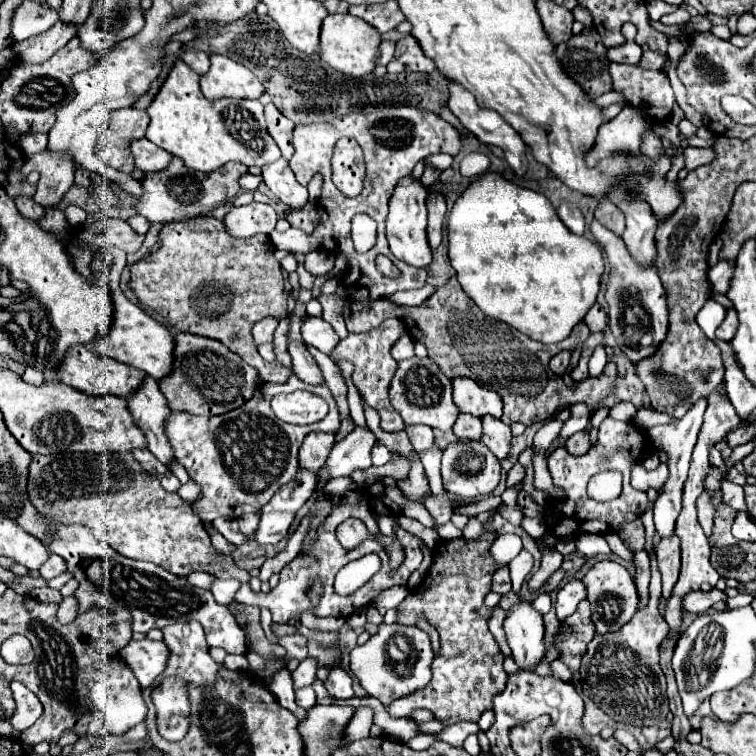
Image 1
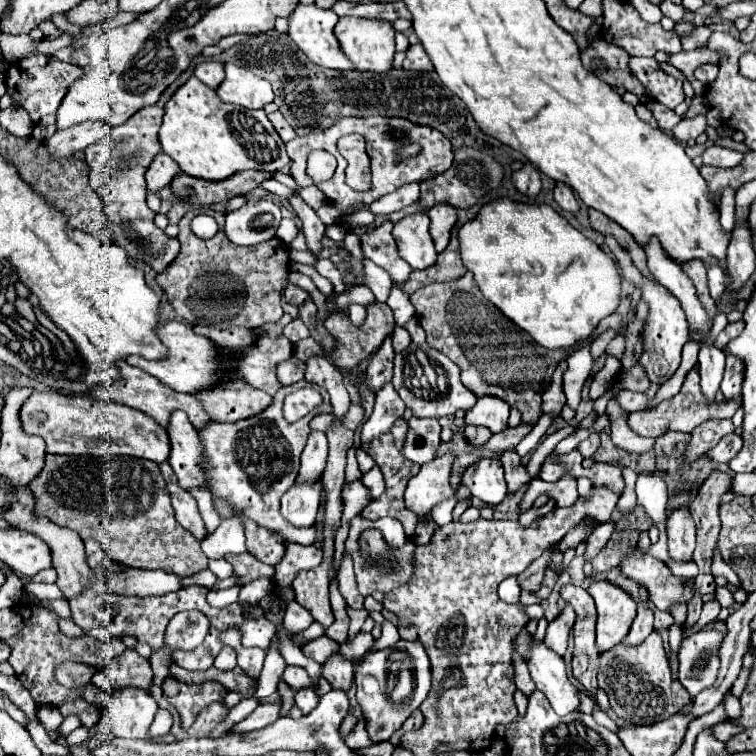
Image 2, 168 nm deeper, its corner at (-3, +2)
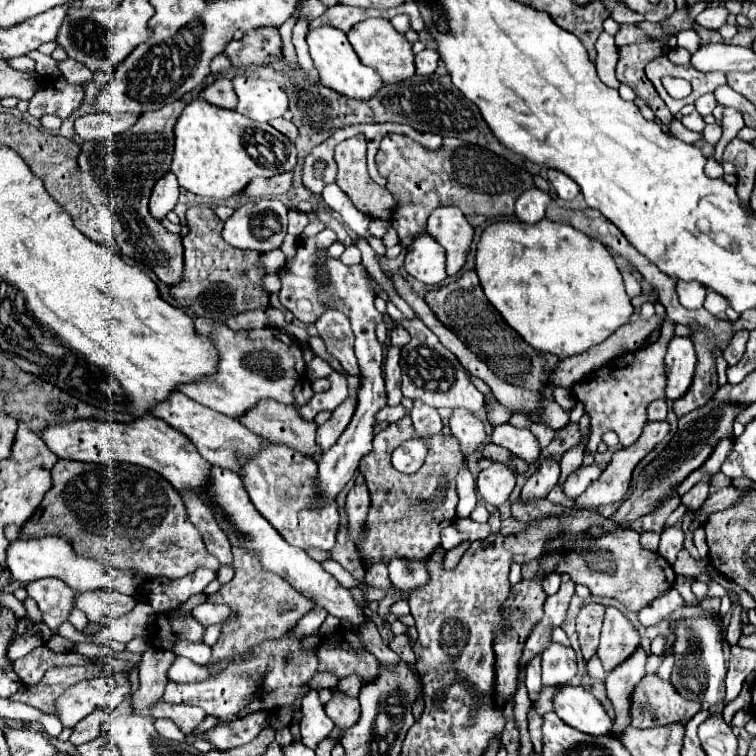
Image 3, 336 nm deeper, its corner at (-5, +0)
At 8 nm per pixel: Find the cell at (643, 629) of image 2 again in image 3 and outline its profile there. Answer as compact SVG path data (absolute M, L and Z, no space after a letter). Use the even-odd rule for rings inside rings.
M637 648L635 656L629 656L623 664L619 664L619 668L609 672L605 678L607 696L615 708L613 736L623 734L625 728L631 724L631 694L635 690L635 684L639 684L645 676L645 662L647 654L643 652L643 648Z

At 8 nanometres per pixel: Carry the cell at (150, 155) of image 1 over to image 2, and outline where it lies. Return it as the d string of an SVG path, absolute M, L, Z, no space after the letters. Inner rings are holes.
M159 152L147 170L147 190L155 192L167 186L177 174L179 174L177 162L173 162L173 158L169 158L167 154Z

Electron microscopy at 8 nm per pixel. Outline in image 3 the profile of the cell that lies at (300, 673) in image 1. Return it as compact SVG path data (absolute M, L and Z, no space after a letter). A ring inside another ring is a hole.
M311 690L303 698L301 710L303 710L303 720L301 720L301 738L303 738L303 744L307 748L315 750L317 744L321 740L325 740L331 734L331 730L333 730L333 724L327 718L327 714L325 714L321 702L319 702L317 690Z

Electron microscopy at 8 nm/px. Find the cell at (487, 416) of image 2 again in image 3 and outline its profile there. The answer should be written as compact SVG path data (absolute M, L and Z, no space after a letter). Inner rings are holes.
M511 424L493 426L491 442L507 448L509 452L513 452L517 458L525 460L527 464L537 462L539 456L541 456L539 442L529 428L513 428Z

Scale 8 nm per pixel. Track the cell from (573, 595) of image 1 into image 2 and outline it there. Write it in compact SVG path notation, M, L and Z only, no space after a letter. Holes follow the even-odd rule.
M565 604L565 608L559 612L559 616L553 622L549 622L545 642L559 656L563 656L565 650L567 650L567 636L573 628L573 622L575 622L575 610L573 610L571 604Z

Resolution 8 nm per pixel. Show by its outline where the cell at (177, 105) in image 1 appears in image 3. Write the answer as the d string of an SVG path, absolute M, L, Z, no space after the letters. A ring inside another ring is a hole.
M201 98L189 102L175 124L175 154L173 154L171 172L177 176L179 186L191 194L205 196L205 198L217 198L217 200L231 198L243 192L253 178L257 176L271 178L283 172L291 172L295 164L297 164L295 144L287 136L277 132L273 126L253 122L247 116L241 116L237 112L225 112L223 108L211 108L211 104L203 102Z

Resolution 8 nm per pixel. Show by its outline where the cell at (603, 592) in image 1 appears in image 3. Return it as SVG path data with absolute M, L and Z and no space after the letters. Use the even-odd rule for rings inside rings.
M609 606L603 622L599 652L597 652L605 672L611 672L619 664L623 664L637 648L639 648L637 630L617 608Z

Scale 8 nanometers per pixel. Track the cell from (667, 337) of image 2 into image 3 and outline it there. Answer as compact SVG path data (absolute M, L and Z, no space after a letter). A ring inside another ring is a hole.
M675 336L671 340L671 346L667 348L665 364L667 364L667 398L679 400L689 390L697 366L693 342L689 338Z

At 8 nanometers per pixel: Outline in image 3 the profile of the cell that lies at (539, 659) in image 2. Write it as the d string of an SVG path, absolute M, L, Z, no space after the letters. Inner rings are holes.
M571 686L553 688L555 690L555 712L557 716L571 728L591 736L607 736L611 734L613 720L607 716L601 702L585 688Z

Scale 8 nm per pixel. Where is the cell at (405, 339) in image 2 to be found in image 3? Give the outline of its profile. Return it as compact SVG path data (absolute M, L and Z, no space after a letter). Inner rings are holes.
M395 324L391 330L391 344L393 346L405 346L407 342L409 342L409 332L403 326Z

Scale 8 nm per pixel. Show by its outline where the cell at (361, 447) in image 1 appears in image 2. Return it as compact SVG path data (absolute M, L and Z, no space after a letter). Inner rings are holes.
M383 386L381 394L375 396L375 408L371 416L361 424L361 442L371 442L375 436L387 434L393 428L395 420L403 416L403 410L405 404L393 386Z

